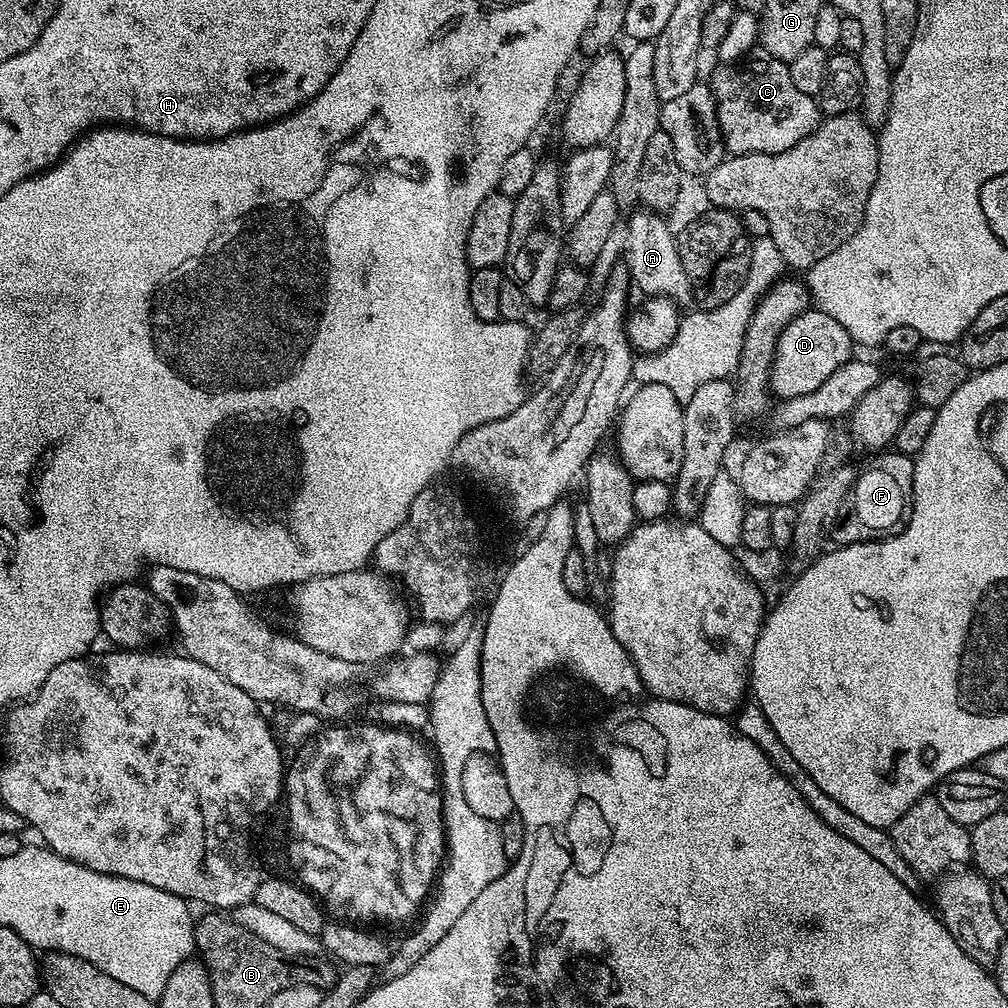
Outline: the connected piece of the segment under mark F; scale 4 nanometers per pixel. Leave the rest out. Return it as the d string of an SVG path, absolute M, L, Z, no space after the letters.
M884 450L873 456L876 457L873 458L872 465L857 475L851 492L838 510L838 518L830 529L833 545L863 544L865 540L882 540L897 531L898 525L909 511L914 486L913 457L895 450Z

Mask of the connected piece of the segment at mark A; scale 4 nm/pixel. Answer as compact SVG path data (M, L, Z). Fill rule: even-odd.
M637 210L628 220L628 261L626 267L633 285L644 291L645 297L668 296L677 305L685 306L694 300L694 289L688 272L684 269L684 259L678 254L677 233L667 224L661 213L651 210Z

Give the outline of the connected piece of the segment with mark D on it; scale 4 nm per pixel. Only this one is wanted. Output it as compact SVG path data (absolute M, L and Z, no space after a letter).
M809 310L798 314L782 330L776 343L776 353L772 359L772 378L770 388L777 392L780 400L798 398L810 394L834 374L847 360L853 359L854 341L846 334L846 326L834 322L830 314L819 310Z

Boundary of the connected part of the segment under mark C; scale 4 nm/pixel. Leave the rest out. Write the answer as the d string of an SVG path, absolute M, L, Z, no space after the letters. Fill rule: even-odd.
M765 59L765 64L756 64L743 72L740 66L720 66L710 79L712 93L716 95L716 113L720 123L720 132L724 135L725 149L731 155L742 154L778 154L782 150L790 150L802 138L806 138L820 125L822 113L817 97L802 94L802 90L790 82L790 70L783 60Z

